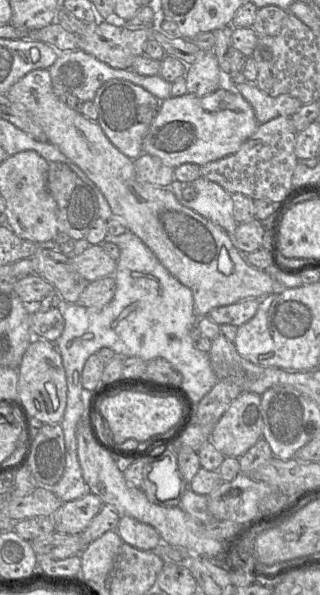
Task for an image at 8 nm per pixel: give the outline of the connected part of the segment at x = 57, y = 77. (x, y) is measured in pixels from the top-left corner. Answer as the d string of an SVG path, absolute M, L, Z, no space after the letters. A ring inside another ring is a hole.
M80 49L58 51L55 62L48 68L54 93L65 102L65 96L72 94L81 102L93 101L100 86L112 79L123 79L139 85L152 93L160 101L171 97L172 84L160 75L145 76L129 69L117 69L98 60L94 56Z

